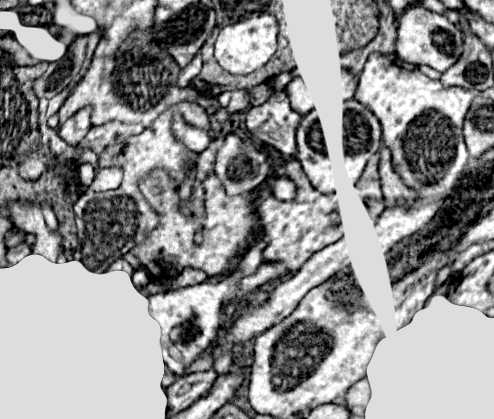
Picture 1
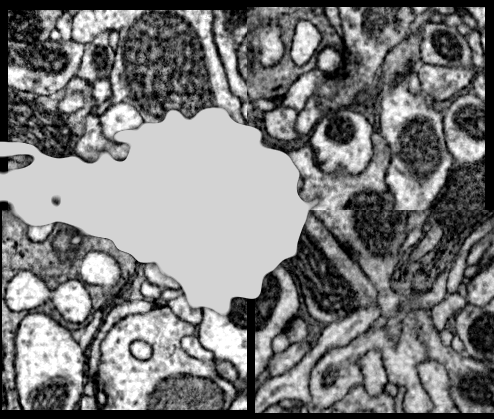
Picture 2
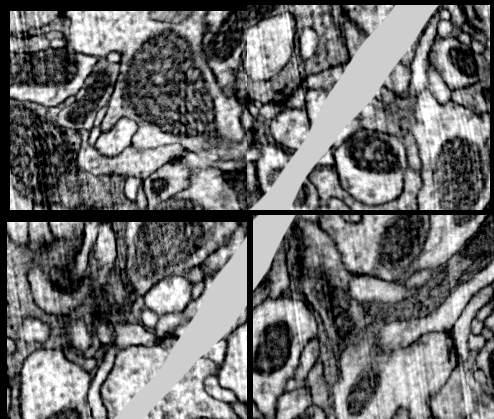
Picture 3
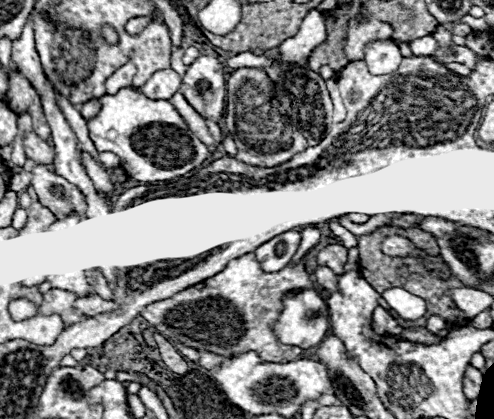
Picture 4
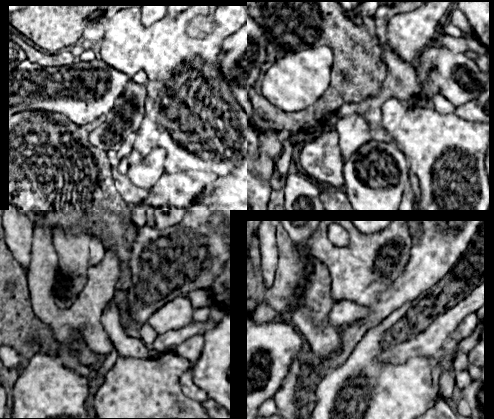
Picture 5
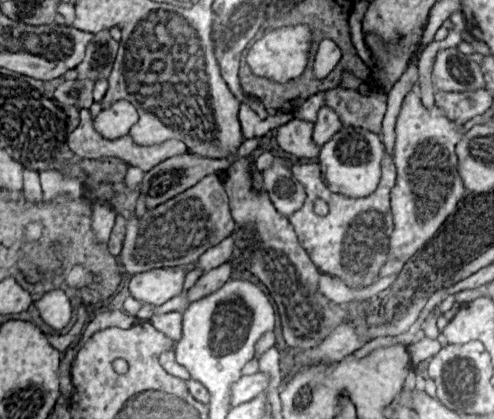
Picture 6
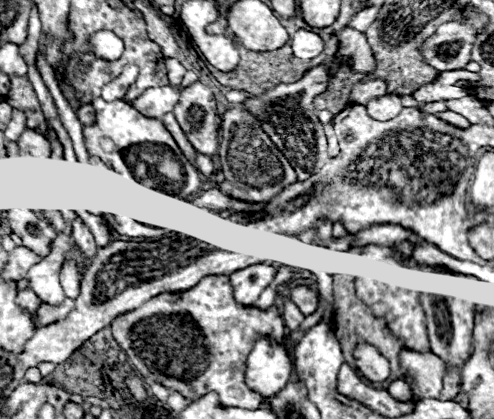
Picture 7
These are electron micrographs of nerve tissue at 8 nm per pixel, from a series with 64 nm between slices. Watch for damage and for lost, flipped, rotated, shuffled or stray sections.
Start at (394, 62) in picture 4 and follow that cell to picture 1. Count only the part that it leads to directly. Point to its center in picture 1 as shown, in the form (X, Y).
(74, 130)

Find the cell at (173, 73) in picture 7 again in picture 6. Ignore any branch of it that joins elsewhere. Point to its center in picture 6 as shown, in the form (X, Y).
(178, 304)

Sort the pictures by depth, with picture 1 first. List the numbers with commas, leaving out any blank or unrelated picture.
1, 5, 3, 6, 2, 4, 7

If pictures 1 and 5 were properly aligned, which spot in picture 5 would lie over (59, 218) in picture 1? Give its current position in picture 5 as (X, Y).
(109, 261)

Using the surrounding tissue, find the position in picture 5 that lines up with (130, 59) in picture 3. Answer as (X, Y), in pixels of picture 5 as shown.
(157, 78)

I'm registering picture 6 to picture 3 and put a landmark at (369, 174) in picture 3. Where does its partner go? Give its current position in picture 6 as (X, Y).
(349, 170)

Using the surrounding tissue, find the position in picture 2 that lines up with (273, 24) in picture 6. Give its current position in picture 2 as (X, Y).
(251, 13)

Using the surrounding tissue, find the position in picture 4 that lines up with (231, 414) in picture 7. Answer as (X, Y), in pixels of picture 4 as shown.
(271, 370)

